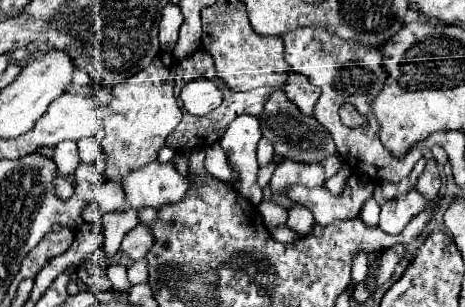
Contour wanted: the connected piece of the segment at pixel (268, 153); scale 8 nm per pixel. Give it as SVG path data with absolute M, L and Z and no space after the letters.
M260 141L258 143L258 153L256 153L256 157L258 157L258 165L260 167L264 167L264 165L270 165L272 161L274 161L274 147L268 143L268 141Z

